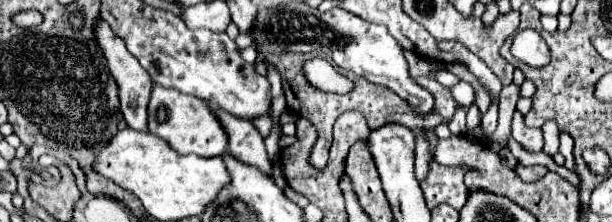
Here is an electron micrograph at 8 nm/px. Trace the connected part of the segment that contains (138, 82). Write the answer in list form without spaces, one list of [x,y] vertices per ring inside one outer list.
[[[99,19],[95,23],[95,37],[99,47],[103,49],[103,55],[107,59],[109,65],[109,73],[113,75],[113,79],[119,85],[119,103],[121,103],[121,113],[123,119],[127,123],[127,127],[135,129],[135,131],[147,131],[147,105],[149,105],[149,97],[151,97],[151,89],[153,89],[153,81],[149,77],[149,73],[139,65],[139,61],[127,51],[125,43],[121,41],[121,37],[117,37],[109,23]]]

